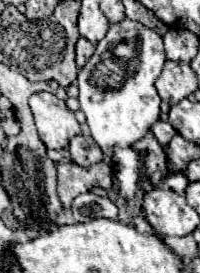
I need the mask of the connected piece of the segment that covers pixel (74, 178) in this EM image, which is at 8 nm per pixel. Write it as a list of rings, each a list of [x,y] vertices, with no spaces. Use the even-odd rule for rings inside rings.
[[[72,161],[58,163],[58,197],[64,207],[70,207],[74,197],[90,191],[92,187],[108,189],[112,185],[112,167],[102,161],[92,167],[80,167]]]

